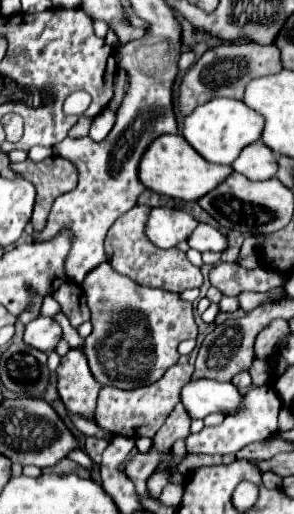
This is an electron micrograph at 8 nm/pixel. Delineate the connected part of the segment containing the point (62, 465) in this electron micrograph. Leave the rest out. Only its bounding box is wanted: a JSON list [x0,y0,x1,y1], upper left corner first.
[42,458,77,474]

